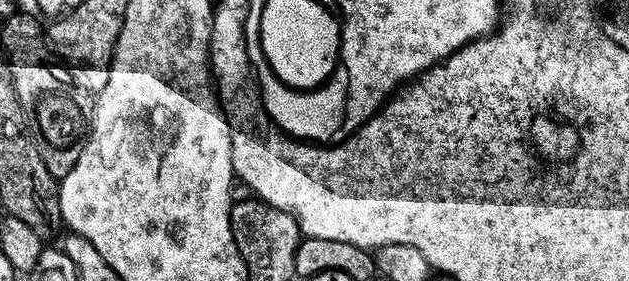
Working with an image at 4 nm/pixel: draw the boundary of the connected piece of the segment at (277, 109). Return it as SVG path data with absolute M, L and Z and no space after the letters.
M342 68L336 69L326 82L311 90L295 90L287 86L270 69L265 76L267 86L258 87L259 96L265 100L267 115L284 134L312 144L327 144L336 137L335 133L340 133L347 99L347 73Z

